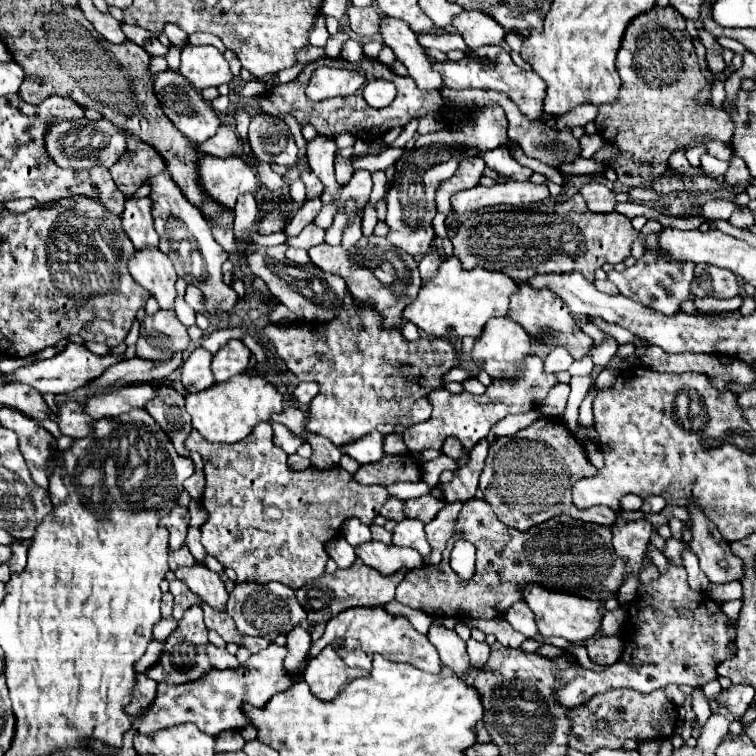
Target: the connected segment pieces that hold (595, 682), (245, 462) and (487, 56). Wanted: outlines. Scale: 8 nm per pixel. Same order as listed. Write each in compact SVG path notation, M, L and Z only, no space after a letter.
M618 518L614 522L612 528L612 546L616 550L616 554L620 558L626 560L626 568L624 568L624 578L630 574L638 576L638 590L634 600L628 606L628 622L626 628L622 632L622 640L624 640L624 652L618 658L616 664L606 666L604 672L592 672L592 670L580 670L578 676L570 682L562 682L554 686L554 700L566 708L574 708L578 704L584 704L590 696L598 694L598 692L606 692L612 688L632 688L638 692L654 692L658 688L664 688L668 684L688 684L692 688L704 686L710 680L716 680L716 668L720 662L732 658L732 650L730 644L736 640L736 626L734 622L722 612L720 604L714 602L706 592L696 592L688 586L686 580L686 572L682 566L674 566L668 562L666 572L658 572L658 568L646 560L646 552L644 552L644 536L650 536L652 526L648 520L624 520Z
M262 422L254 428L254 432L242 440L242 444L214 444L204 442L198 432L190 432L184 440L188 450L196 450L204 458L204 474L206 474L206 490L202 496L202 504L208 510L208 520L200 528L202 530L202 546L208 554L218 558L224 568L232 568L236 572L236 582L282 582L292 590L302 588L308 580L324 574L324 566L328 562L328 554L324 552L324 544L338 534L338 528L350 516L360 518L364 524L372 524L378 516L380 506L388 500L388 492L384 486L362 486L358 484L350 472L336 466L330 470L306 468L296 472L288 468L286 454L274 446L272 442L272 426L270 422Z
M482 46L476 50L468 50L466 56L460 62L442 62L438 66L438 72L444 80L444 88L454 88L454 90L464 90L464 88L480 88L480 90L494 90L504 96L508 96L514 104L518 104L520 112L534 122L544 122L552 120L554 116L546 114L542 108L544 96L546 96L546 82L536 74L536 72L526 72L518 68L510 54L502 50L500 46Z

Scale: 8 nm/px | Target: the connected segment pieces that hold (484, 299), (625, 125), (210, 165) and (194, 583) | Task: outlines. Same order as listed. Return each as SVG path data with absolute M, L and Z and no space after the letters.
M448 258L438 266L438 272L434 278L426 280L422 284L422 288L418 290L416 298L402 310L402 322L412 322L414 326L418 326L420 330L424 330L428 336L434 338L442 338L448 336L450 340L462 340L464 336L472 336L478 338L484 324L494 318L494 316L506 316L508 312L508 302L510 302L510 294L516 292L516 284L504 276L502 272L488 272L484 268L472 268L472 270L464 270L458 258Z
M656 6L630 22L618 50L616 70L622 78L620 92L614 106L600 106L596 126L606 142L622 150L612 162L622 184L630 188L650 186L664 172L670 154L680 146L688 146L692 138L730 142L734 132L730 112L694 102L694 96L706 86L706 78L698 68L694 44L686 32L686 18L672 6Z
M200 156L198 184L202 184L204 194L222 208L234 208L240 192L256 192L258 176L238 156Z
M204 564L178 568L174 574L178 580L182 580L194 594L198 594L212 608L216 608L216 610L226 608L228 592L224 590L224 582L216 572L212 572Z

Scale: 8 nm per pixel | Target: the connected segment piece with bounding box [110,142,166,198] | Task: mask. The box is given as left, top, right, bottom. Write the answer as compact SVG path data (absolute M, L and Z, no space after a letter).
M144 142L130 148L130 152L126 152L126 156L110 168L110 174L118 190L124 194L124 198L130 198L142 184L148 182L148 178L164 170L166 170L164 158L158 154L156 148Z

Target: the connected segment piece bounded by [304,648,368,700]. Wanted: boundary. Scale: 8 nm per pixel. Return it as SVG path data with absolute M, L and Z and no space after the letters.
M324 648L316 658L308 662L304 682L308 682L316 698L334 700L346 680L354 680L360 676L368 676L368 672L346 666L344 660L332 648Z

